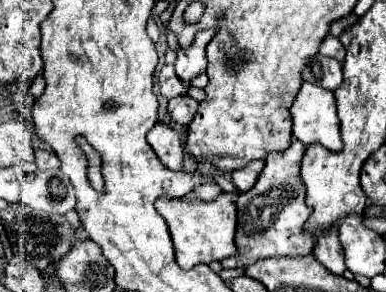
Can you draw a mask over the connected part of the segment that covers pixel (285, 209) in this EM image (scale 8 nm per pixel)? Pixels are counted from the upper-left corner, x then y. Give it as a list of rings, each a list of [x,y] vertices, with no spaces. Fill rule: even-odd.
[[[291,141],[291,145],[285,151],[271,153],[265,159],[265,169],[283,169],[283,171],[275,171],[277,175],[273,181],[277,183],[277,191],[265,191],[257,197],[253,195],[253,191],[237,195],[235,245],[237,245],[237,261],[241,261],[241,265],[249,265],[265,257],[297,257],[297,255],[309,255],[313,251],[315,239],[303,229],[305,221],[311,215],[311,209],[305,205],[303,183],[299,181],[303,151],[305,145],[301,141]],[[287,169],[289,169],[289,177],[287,177]]]

